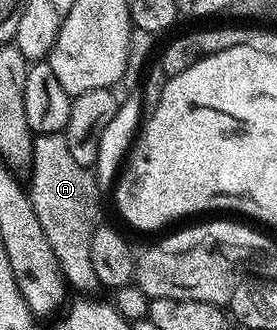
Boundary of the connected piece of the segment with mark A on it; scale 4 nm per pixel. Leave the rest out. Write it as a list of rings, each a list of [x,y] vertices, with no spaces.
[[[45,132],[39,133],[34,140],[33,146],[33,158],[30,163],[30,170],[32,170],[32,182],[30,181],[28,191],[32,198],[33,209],[36,210],[36,216],[40,218],[40,224],[44,228],[44,232],[48,237],[48,242],[52,245],[52,250],[56,253],[56,258],[60,262],[63,276],[66,277],[67,283],[74,289],[78,288],[77,291],[86,292],[90,290],[90,286],[94,286],[97,283],[95,278],[95,268],[92,266],[91,260],[91,248],[92,239],[95,237],[95,230],[100,227],[102,220],[100,220],[100,197],[102,192],[99,190],[95,178],[95,173],[84,166],[80,165],[80,162],[76,161],[76,158],[72,155],[72,150],[68,147],[67,138],[65,133],[62,132]]]

